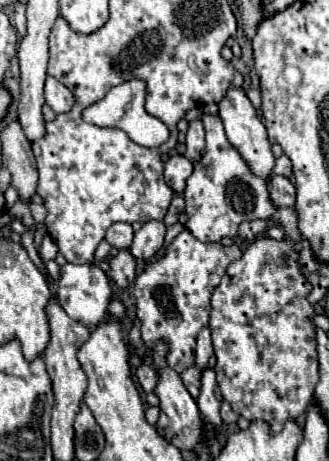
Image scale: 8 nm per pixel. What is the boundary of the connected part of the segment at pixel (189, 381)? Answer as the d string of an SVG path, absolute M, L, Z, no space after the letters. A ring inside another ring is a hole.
M190 366L182 372L182 382L186 386L186 390L190 392L192 398L198 398L198 390L200 390L200 368Z

